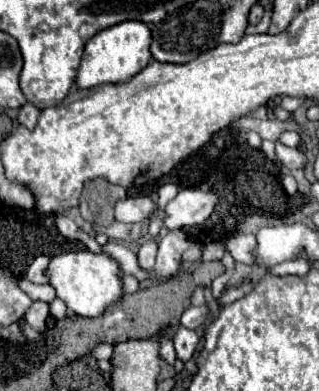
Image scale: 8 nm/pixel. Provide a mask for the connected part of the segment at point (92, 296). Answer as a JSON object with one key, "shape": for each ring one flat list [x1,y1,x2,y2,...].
{"shape":[[91,251,61,253,51,259,47,273,51,277,49,283,57,291,57,297,63,299,65,305,81,317,99,317,109,305,113,305,123,295,121,265,107,253]]}

